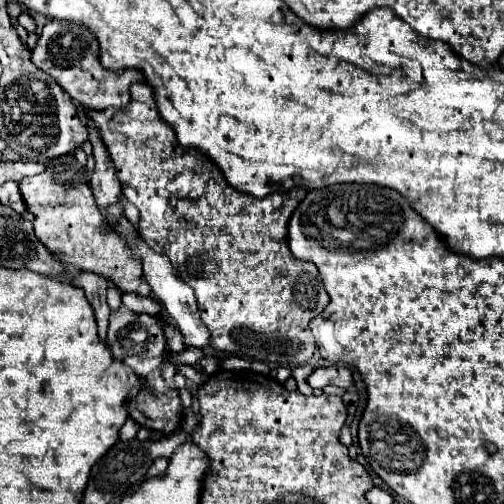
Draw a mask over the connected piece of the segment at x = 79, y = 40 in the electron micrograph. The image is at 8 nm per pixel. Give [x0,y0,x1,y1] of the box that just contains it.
[32,20,144,110]

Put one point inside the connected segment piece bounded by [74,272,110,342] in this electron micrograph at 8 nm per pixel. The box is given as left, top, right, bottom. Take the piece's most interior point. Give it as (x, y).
(95, 286)

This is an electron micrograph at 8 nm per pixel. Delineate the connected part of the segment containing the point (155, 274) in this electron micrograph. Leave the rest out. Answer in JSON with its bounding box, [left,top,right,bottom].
[126,240,210,348]

